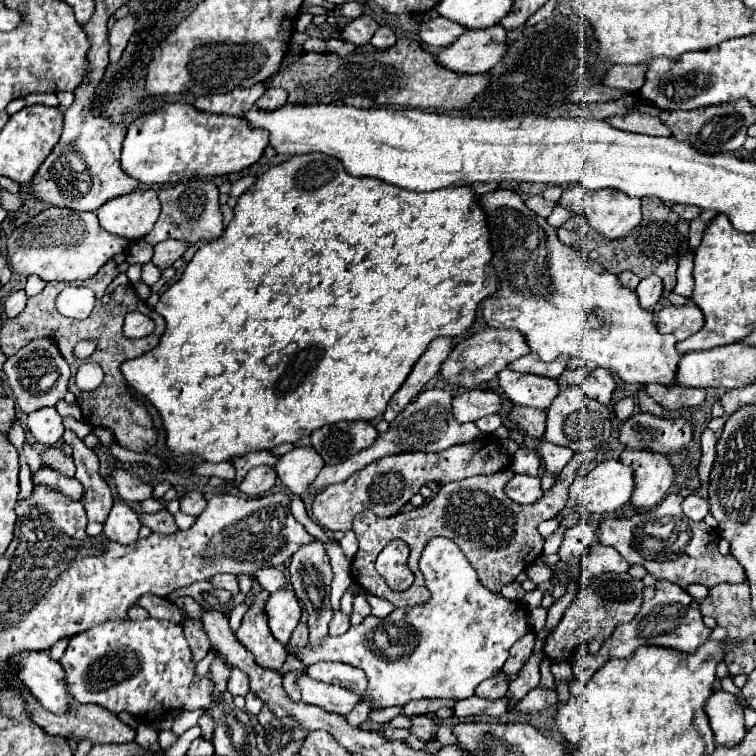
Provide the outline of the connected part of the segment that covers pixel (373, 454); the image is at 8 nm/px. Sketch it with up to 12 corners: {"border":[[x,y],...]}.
{"border":[[424,390],[374,446],[324,466],[312,488],[400,452],[438,452],[484,434],[452,416],[452,392]]}

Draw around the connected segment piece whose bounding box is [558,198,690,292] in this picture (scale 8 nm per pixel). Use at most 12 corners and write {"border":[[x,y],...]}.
{"border":[[658,198],[626,238],[602,238],[574,214],[558,238],[612,274],[676,286],[690,222]]}

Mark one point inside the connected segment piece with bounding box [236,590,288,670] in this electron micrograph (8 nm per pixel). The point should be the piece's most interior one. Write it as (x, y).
(254, 633)

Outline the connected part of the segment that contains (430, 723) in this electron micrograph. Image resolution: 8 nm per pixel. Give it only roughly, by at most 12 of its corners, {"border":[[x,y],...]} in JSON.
{"border":[[414,716],[412,734],[424,742],[436,738],[436,724],[428,716]]}

